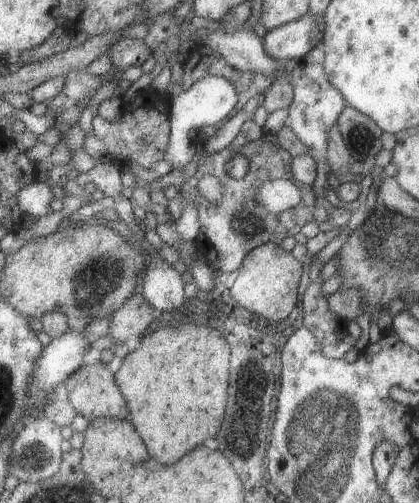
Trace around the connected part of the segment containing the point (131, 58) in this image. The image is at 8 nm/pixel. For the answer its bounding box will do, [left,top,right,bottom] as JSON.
[110,37,152,71]

